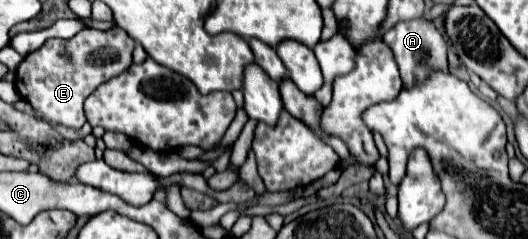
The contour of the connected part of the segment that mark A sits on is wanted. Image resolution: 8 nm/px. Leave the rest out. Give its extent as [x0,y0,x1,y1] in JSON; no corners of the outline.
[386,17,448,87]

